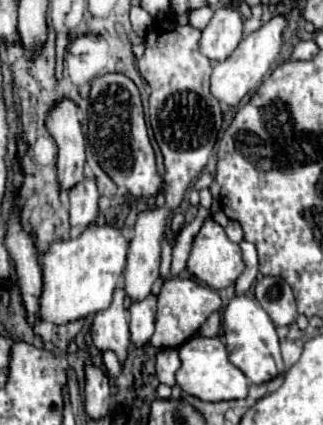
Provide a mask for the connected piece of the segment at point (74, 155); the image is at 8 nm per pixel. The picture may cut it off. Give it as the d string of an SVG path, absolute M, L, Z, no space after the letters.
M60 98L48 112L46 130L58 144L58 182L72 188L84 176L86 142L78 120L78 106L70 98Z

